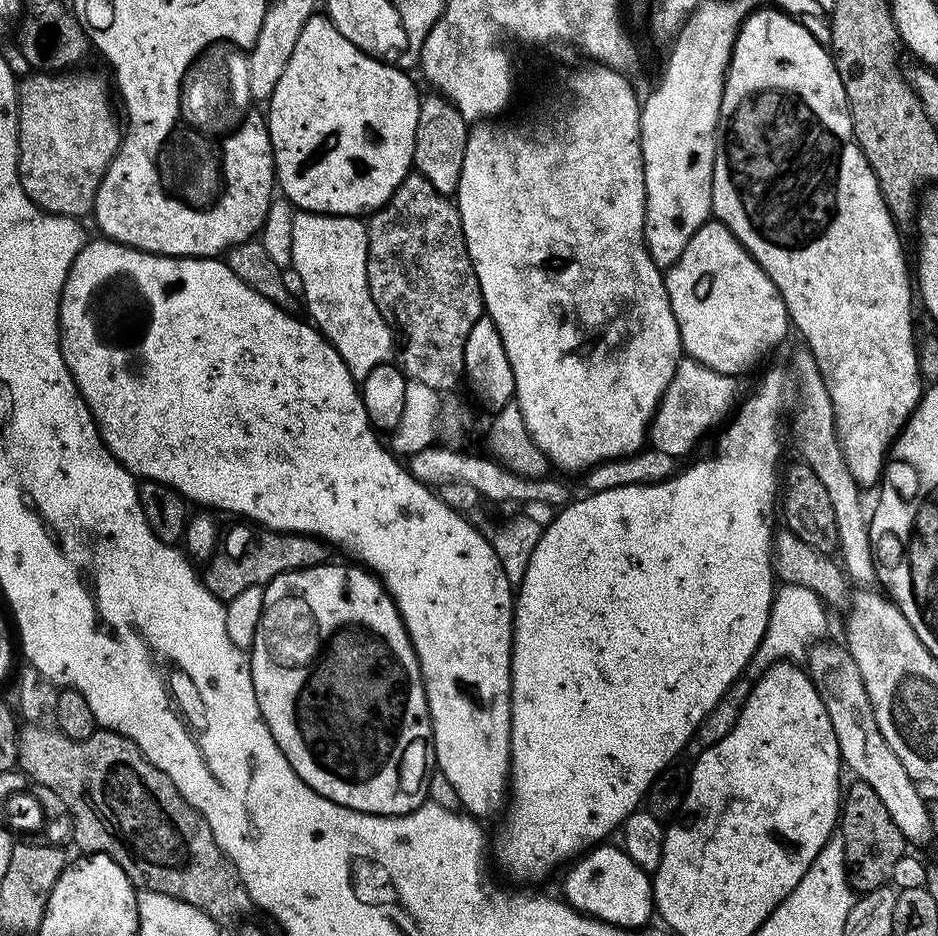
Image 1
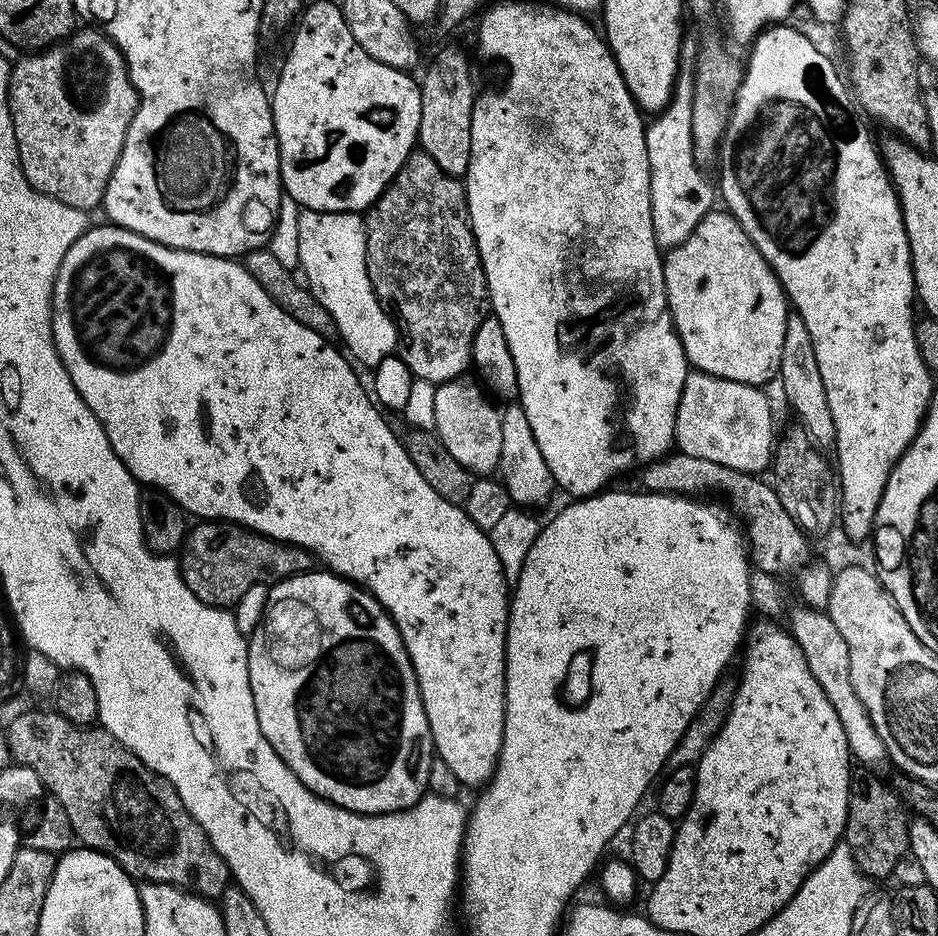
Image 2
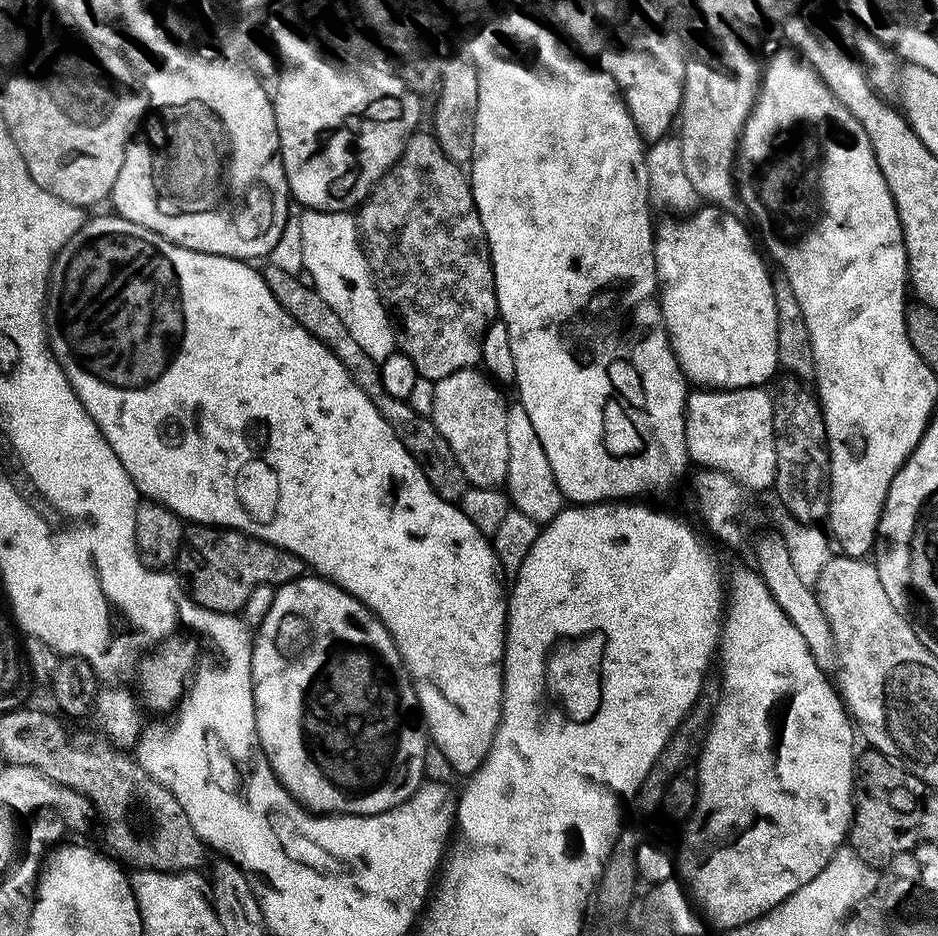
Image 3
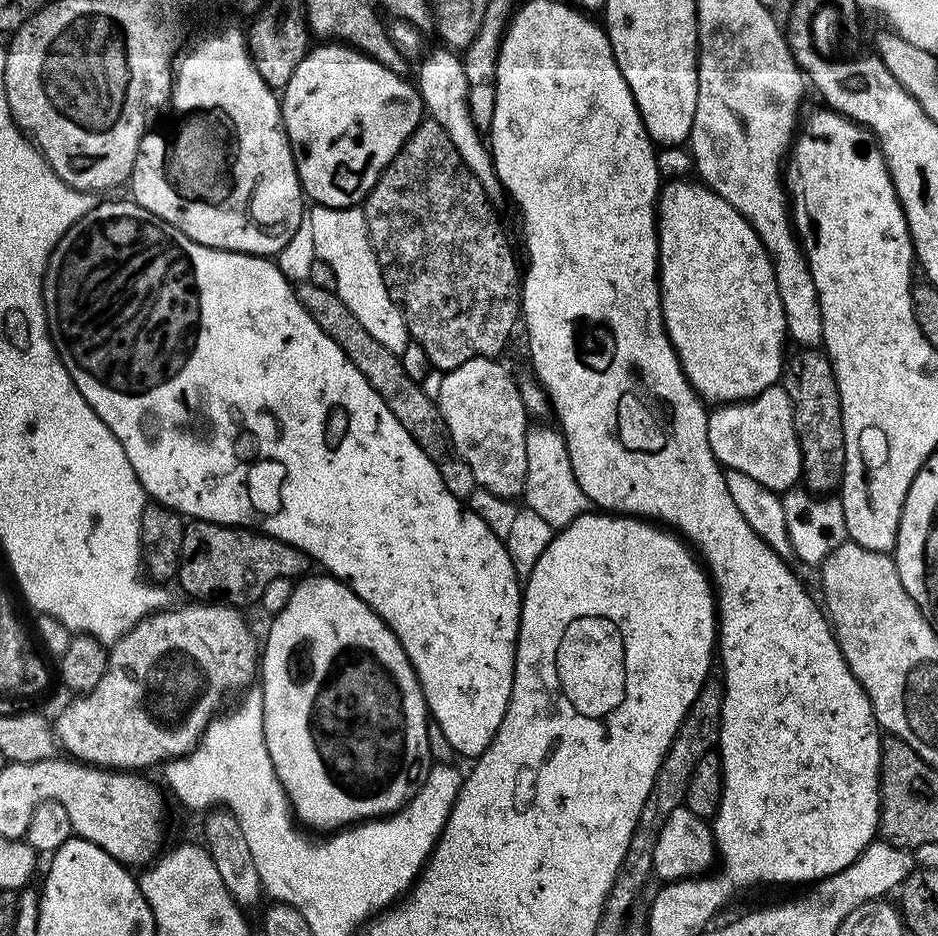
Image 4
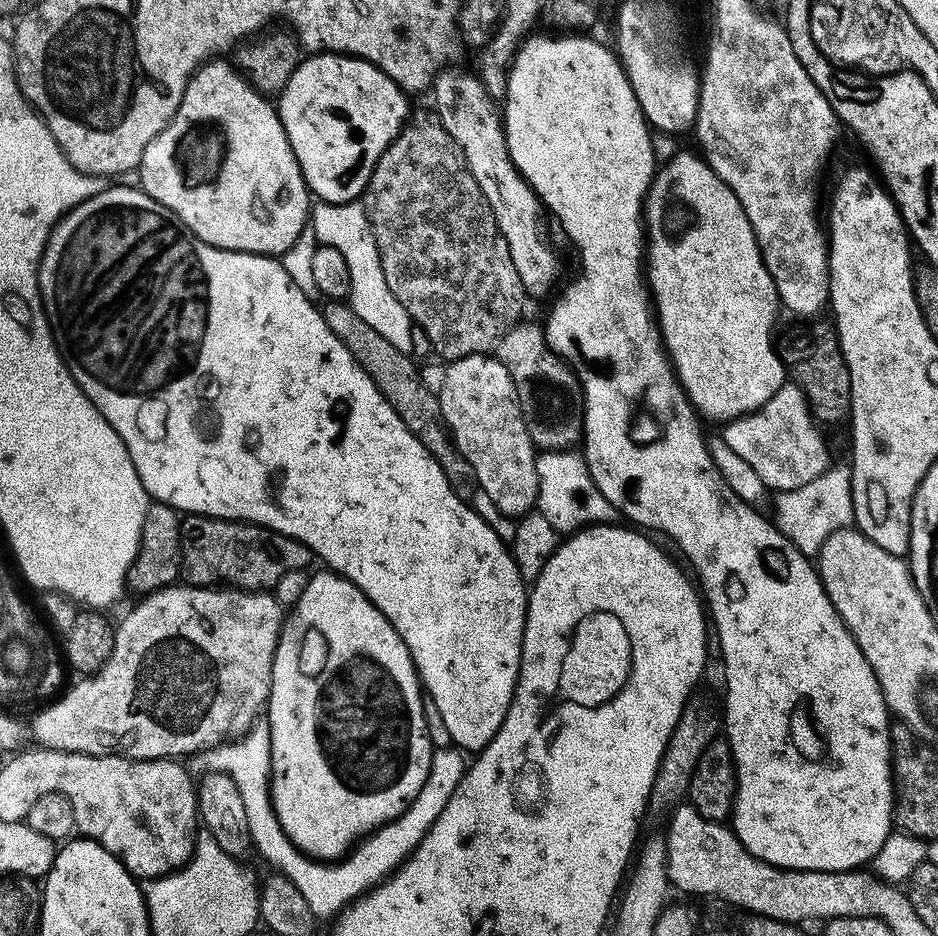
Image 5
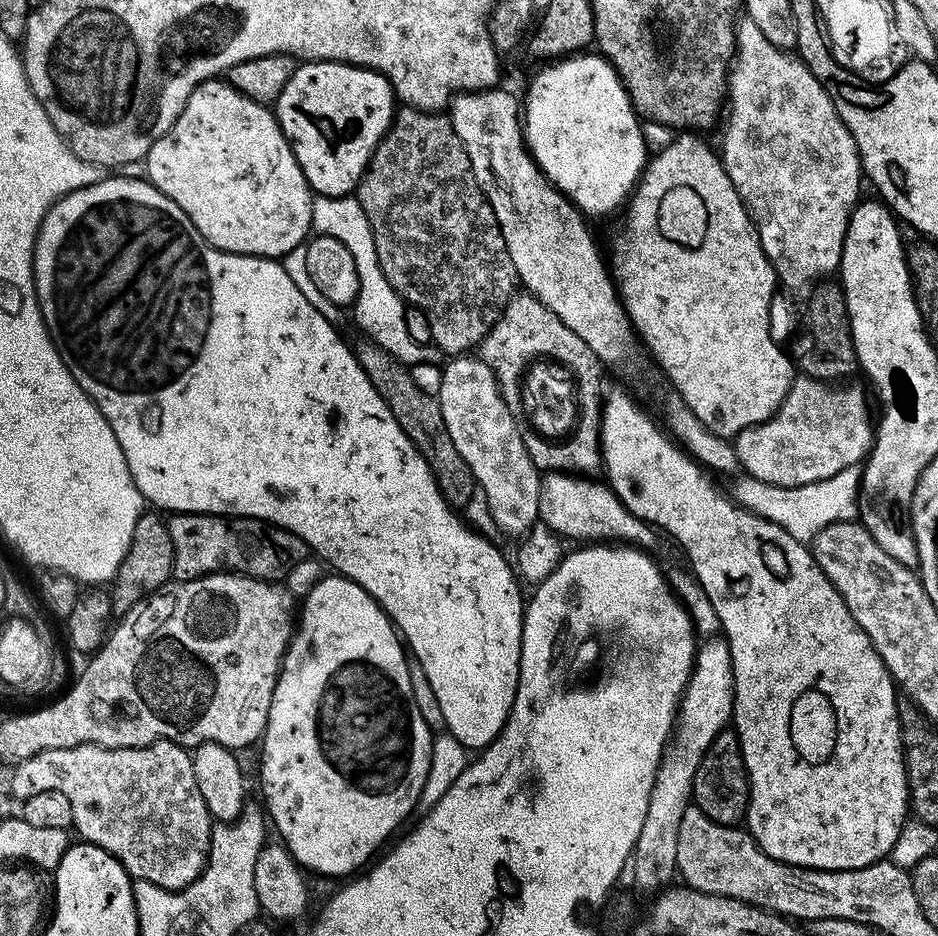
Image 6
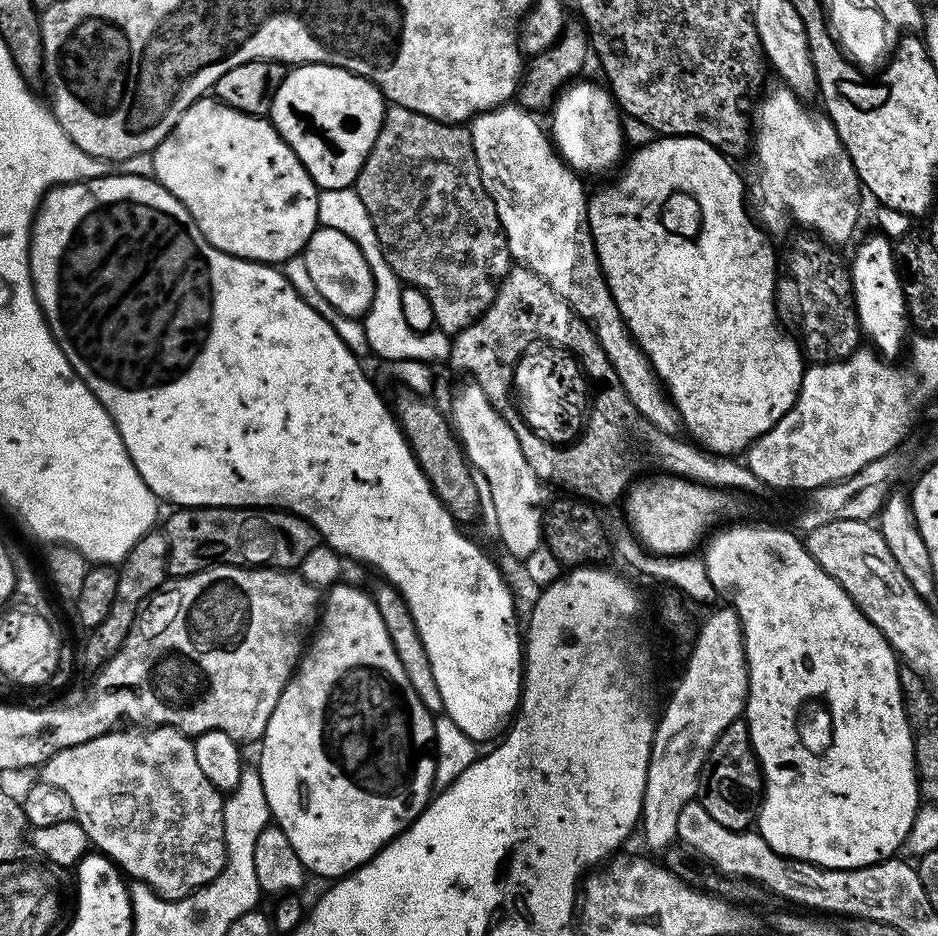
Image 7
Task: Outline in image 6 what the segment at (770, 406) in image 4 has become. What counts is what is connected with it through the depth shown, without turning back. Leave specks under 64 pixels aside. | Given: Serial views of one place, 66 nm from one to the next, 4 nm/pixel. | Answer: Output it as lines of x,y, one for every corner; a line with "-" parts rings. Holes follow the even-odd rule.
797,375
779,410
766,422
753,424
735,437
741,469
762,482
793,488
822,482
840,470
857,467
872,450
874,416
868,413
868,400
862,389
840,387
844,386
833,386
822,380
813,380
811,376

